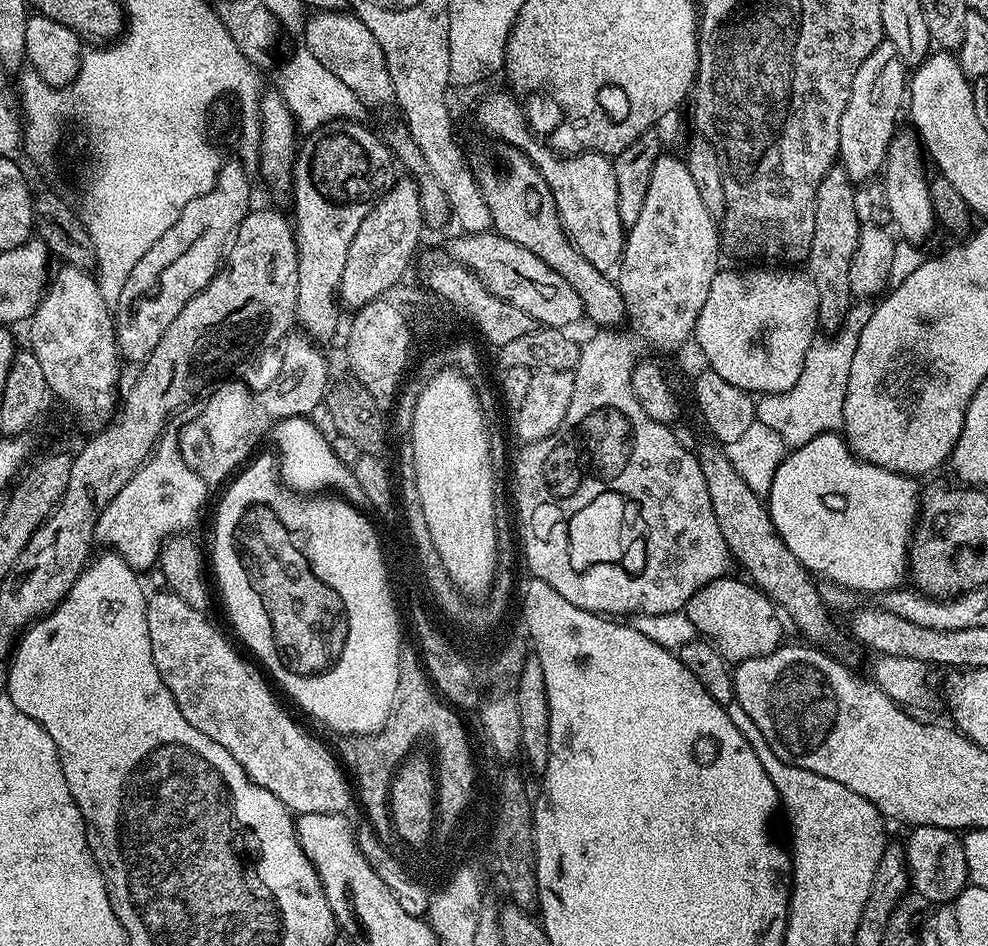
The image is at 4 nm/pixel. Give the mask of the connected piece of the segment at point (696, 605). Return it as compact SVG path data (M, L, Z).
M727 575L702 586L682 609L684 615L690 618L697 633L703 639L715 644L718 651L729 662L770 654L782 644L781 617L778 615L776 605L747 579L732 579L731 575Z

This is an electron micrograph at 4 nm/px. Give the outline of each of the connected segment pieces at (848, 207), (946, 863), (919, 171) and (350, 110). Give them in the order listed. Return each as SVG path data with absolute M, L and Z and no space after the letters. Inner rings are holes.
M833 166L822 178L814 206L814 238L810 242L810 254L806 261L806 271L812 277L814 286L820 292L818 298L819 327L831 334L842 327L849 308L854 303L850 290L850 262L854 250L858 248L858 238L862 225L854 212L856 188L846 170Z
M938 826L913 827L909 832L912 833L902 847L915 895L926 898L933 906L947 904L970 884L963 839L953 829Z
M897 134L888 145L888 157L884 160L882 169L882 183L891 223L896 223L895 231L900 231L900 236L905 241L912 241L919 246L931 234L932 227L936 228L938 224L936 212L932 208L932 195L928 189L930 176L924 173L920 156L922 157L922 145L915 135Z
M303 46L297 48L297 52L280 68L280 88L278 88L278 95L284 99L285 106L295 116L297 125L304 130L315 130L321 124L330 124L334 120L359 121L360 115L366 112L366 105L356 97L354 90L350 90L346 82L334 78L334 74L330 74L330 70L326 70L326 66L322 66L322 62L318 62L318 58L314 58L314 54L310 54L307 48Z

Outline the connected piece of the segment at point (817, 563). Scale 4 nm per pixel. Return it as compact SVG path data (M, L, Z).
M839 431L826 432L785 455L766 494L766 507L776 533L786 542L790 554L813 577L857 594L883 594L899 589L909 575L909 544L922 499L922 488L916 484L919 483L913 477L858 459Z

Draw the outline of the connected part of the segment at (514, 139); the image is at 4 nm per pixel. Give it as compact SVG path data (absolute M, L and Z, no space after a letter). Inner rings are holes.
M511 91L492 92L476 108L476 120L480 123L480 128L484 132L489 132L492 136L497 136L497 141L505 145L512 145L524 152L529 157L534 167L541 172L542 178L549 184L553 192L554 202L557 203L558 214L568 238L572 240L574 247L581 252L582 258L591 265L597 267L604 273L611 273L619 265L620 257L624 254L624 242L626 239L626 229L622 218L618 218L618 182L614 182L614 170L612 160L602 153L583 152L580 155L569 155L565 158L557 154L547 143L541 142L534 135L528 125L525 116L525 109L520 102L516 102L517 97Z

